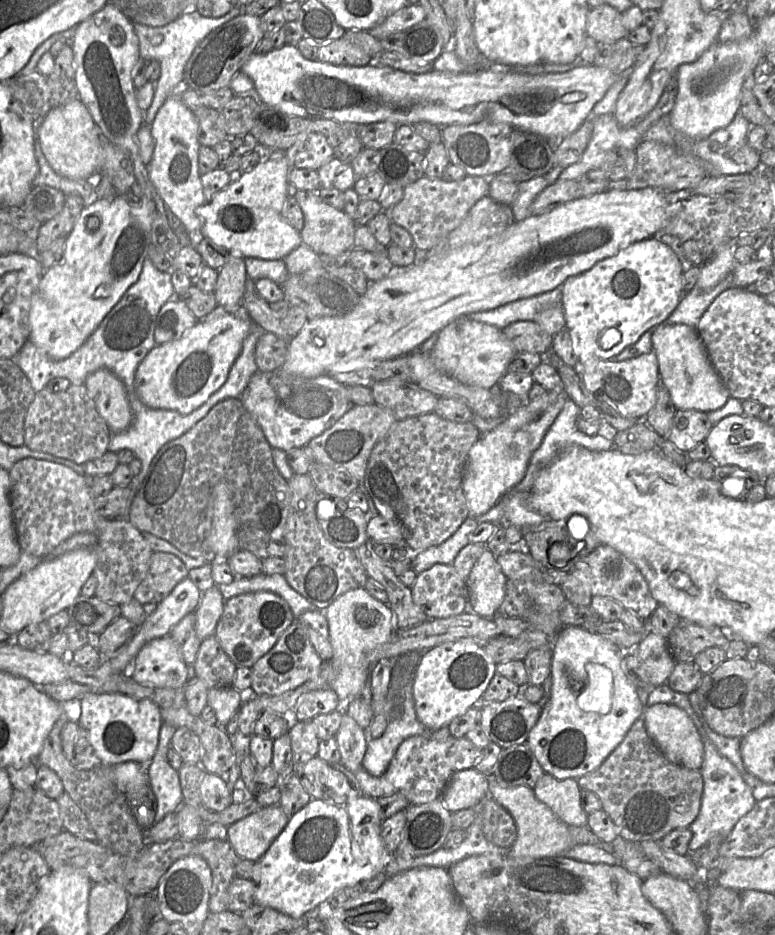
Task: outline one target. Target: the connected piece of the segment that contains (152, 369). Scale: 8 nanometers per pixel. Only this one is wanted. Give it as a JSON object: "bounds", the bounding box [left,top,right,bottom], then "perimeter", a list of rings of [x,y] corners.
{"bounds":[135,306,253,415],"perimeter":[[[217,306],[179,339],[156,344],[149,351],[135,371],[138,398],[149,408],[172,410],[184,415],[193,412],[226,382],[243,341],[253,328],[249,317],[227,313]]]}

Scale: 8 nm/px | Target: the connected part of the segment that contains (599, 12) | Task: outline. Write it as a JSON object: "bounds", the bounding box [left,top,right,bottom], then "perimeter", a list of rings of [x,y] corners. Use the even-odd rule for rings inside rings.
{"bounds":[586,3,628,44],"perimeter":[[[604,3],[590,8],[586,20],[586,35],[598,43],[610,44],[627,37],[628,31],[622,23],[622,13]]]}

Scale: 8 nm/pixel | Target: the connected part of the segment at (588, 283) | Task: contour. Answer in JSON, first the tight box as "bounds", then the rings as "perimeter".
{"bounds":[562,237,683,363],"perimeter":[[[650,237],[631,244],[616,255],[597,262],[589,270],[571,276],[562,284],[562,307],[566,326],[572,340],[572,347],[578,363],[590,359],[614,359],[627,346],[634,344],[649,329],[667,321],[676,309],[683,294],[681,264],[666,244]]]}

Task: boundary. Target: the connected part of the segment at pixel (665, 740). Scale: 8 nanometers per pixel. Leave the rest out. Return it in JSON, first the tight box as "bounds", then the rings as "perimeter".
{"bounds":[642,703,704,770],"perimeter":[[[659,703],[645,707],[642,718],[648,735],[670,762],[688,769],[700,770],[704,758],[704,745],[695,725],[683,709]]]}

